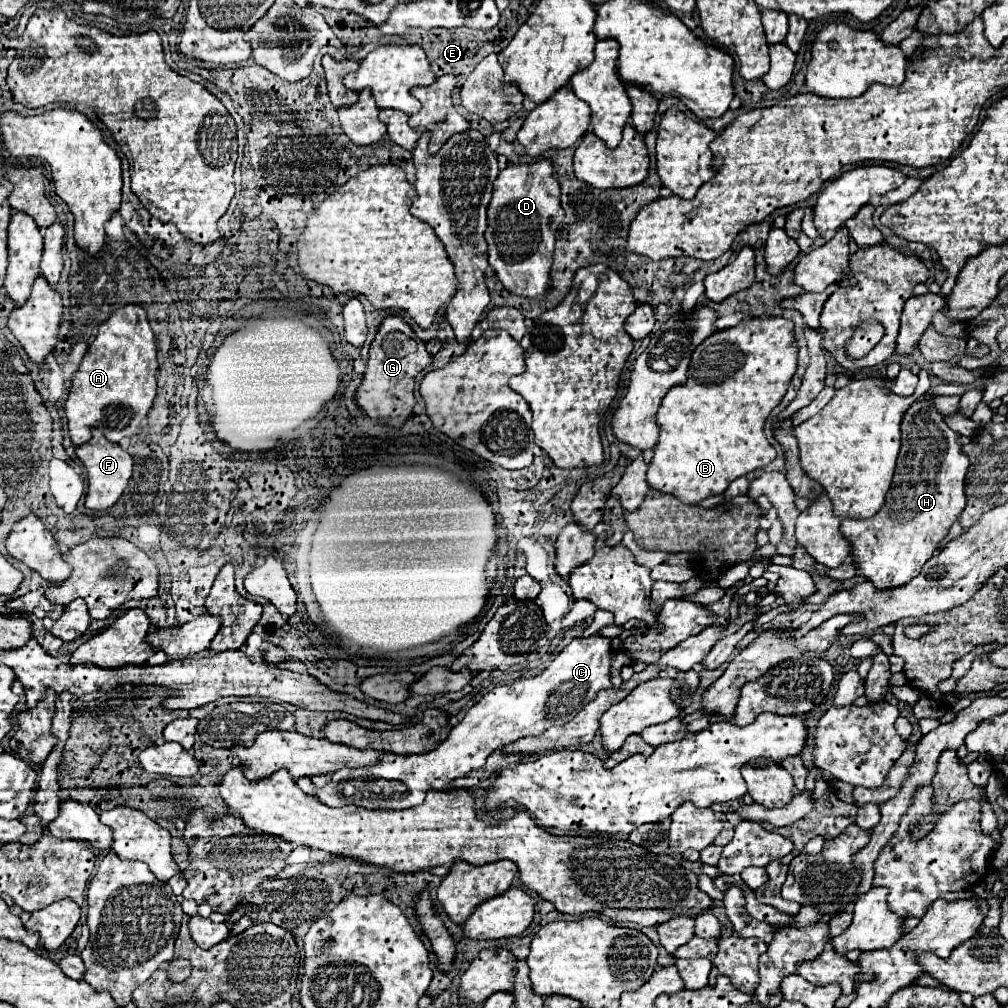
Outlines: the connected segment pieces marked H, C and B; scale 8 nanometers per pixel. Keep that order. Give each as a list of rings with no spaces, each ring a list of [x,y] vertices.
[[[932,399],[916,401],[902,419],[902,447],[894,481],[886,495],[886,503],[872,519],[844,519],[840,525],[840,533],[852,547],[852,559],[858,573],[868,579],[876,589],[892,589],[906,585],[920,573],[922,565],[932,557],[938,543],[948,535],[952,523],[958,521],[962,509],[966,507],[964,477],[968,465],[970,461],[962,453],[958,433],[944,423],[944,417],[932,405]]]
[[[600,635],[576,637],[546,671],[512,685],[498,685],[486,693],[464,719],[450,731],[444,743],[422,755],[382,755],[376,765],[342,767],[330,783],[316,787],[314,795],[328,807],[358,805],[366,809],[408,809],[420,805],[430,787],[444,789],[450,781],[464,777],[472,769],[484,767],[488,755],[526,735],[542,735],[552,725],[564,725],[578,715],[598,691],[610,687],[610,639]]]
[[[756,317],[756,319],[742,319],[736,327],[730,327],[730,329],[724,329],[724,331],[716,331],[712,333],[708,339],[704,339],[692,353],[692,359],[690,359],[690,367],[688,367],[688,379],[686,383],[682,385],[676,385],[672,387],[666,397],[662,399],[660,403],[660,409],[658,409],[658,415],[656,415],[656,423],[658,423],[658,429],[660,429],[660,437],[658,437],[658,445],[654,449],[654,457],[652,457],[652,463],[648,467],[648,485],[660,493],[668,493],[668,495],[674,495],[678,497],[680,501],[688,503],[688,505],[696,505],[700,503],[702,499],[706,497],[712,497],[712,495],[720,495],[728,489],[728,485],[750,473],[750,471],[756,471],[756,469],[762,469],[766,467],[774,457],[776,457],[776,451],[774,447],[768,443],[766,435],[764,435],[764,423],[766,423],[766,417],[770,415],[770,411],[782,401],[782,397],[786,395],[788,391],[788,383],[796,371],[796,357],[798,357],[798,347],[796,347],[796,339],[794,339],[794,325],[792,321],[784,319],[784,317]]]

